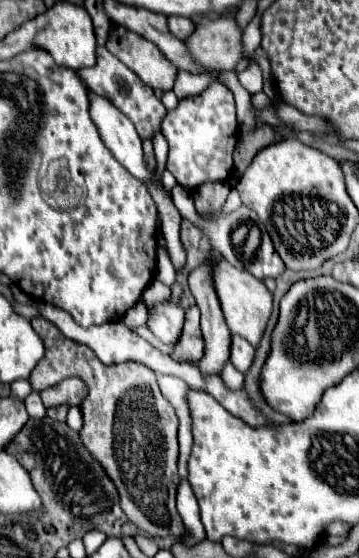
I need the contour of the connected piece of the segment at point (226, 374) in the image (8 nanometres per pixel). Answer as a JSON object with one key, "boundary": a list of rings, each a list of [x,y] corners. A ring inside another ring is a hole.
{"boundary":[[[228,362],[228,364],[226,364],[226,368],[222,370],[220,378],[222,378],[222,382],[224,382],[230,390],[240,390],[240,388],[242,388],[244,374],[242,374],[242,372],[238,372],[236,368],[232,368],[232,364]]]}

